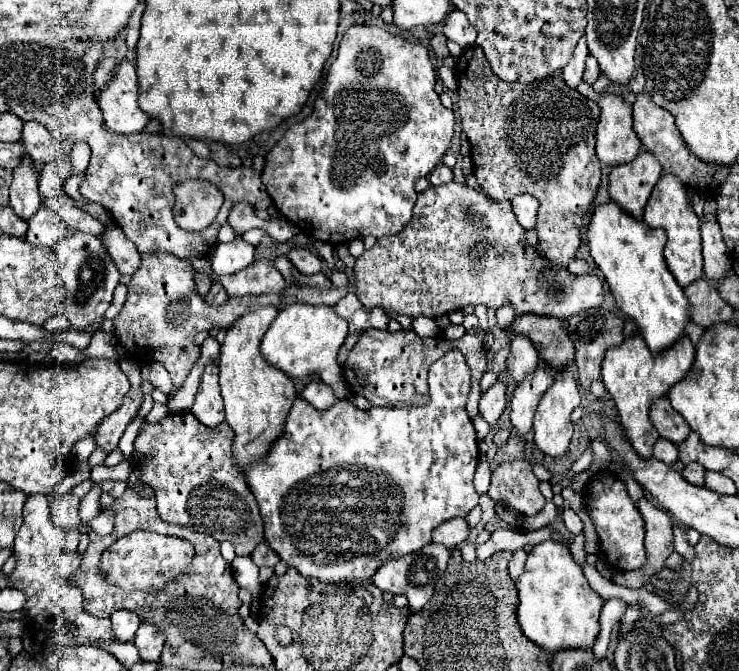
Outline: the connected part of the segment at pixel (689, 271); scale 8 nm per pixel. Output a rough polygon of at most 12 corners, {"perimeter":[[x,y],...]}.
{"perimeter":[[663,175],[643,221],[667,231],[681,287],[701,279],[699,217],[689,189]]}

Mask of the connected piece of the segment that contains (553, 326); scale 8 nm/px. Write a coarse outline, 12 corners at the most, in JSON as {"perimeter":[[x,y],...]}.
{"perimeter":[[515,317],[509,333],[529,337],[539,359],[575,363],[575,345],[559,319]]}

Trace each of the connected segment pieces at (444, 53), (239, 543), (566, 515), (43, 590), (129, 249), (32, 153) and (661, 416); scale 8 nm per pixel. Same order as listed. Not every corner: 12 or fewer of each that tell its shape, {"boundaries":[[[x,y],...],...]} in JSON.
{"boundaries":[[[443,33],[431,39],[431,47],[439,59],[451,57],[447,37]],[[227,421],[143,425],[141,481],[167,523],[251,555],[263,519]],[[569,507],[563,511],[565,527],[579,535],[583,531],[583,521]],[[29,495],[15,537],[15,589],[59,649],[111,639],[111,621],[83,609],[45,495]],[[117,223],[105,225],[101,241],[121,275],[139,269],[141,255]],[[37,121],[23,125],[21,143],[35,163],[63,153]],[[665,397],[653,403],[651,421],[659,435],[683,443],[691,433]]]}

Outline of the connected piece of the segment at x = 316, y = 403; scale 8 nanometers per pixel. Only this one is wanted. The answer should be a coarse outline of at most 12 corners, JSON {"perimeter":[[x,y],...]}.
{"perimeter":[[311,381],[301,397],[315,409],[329,409],[337,399],[323,381]]}

